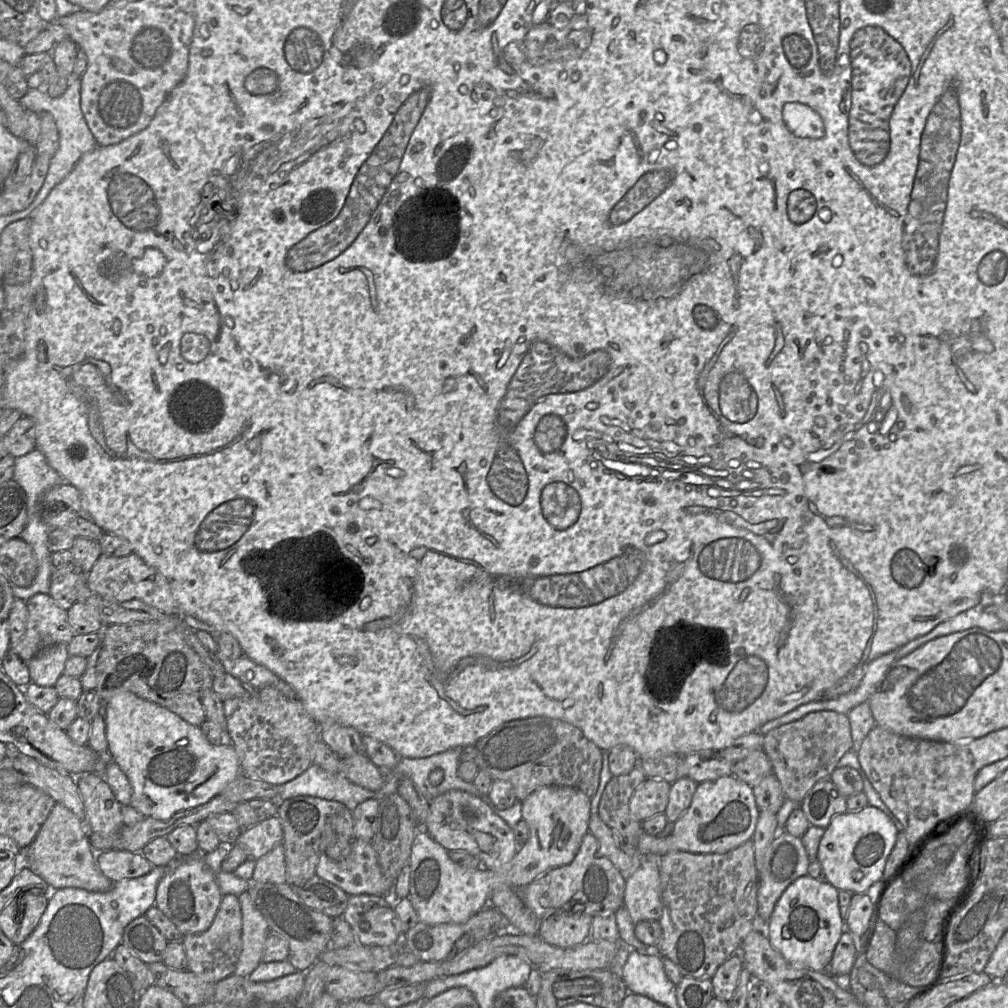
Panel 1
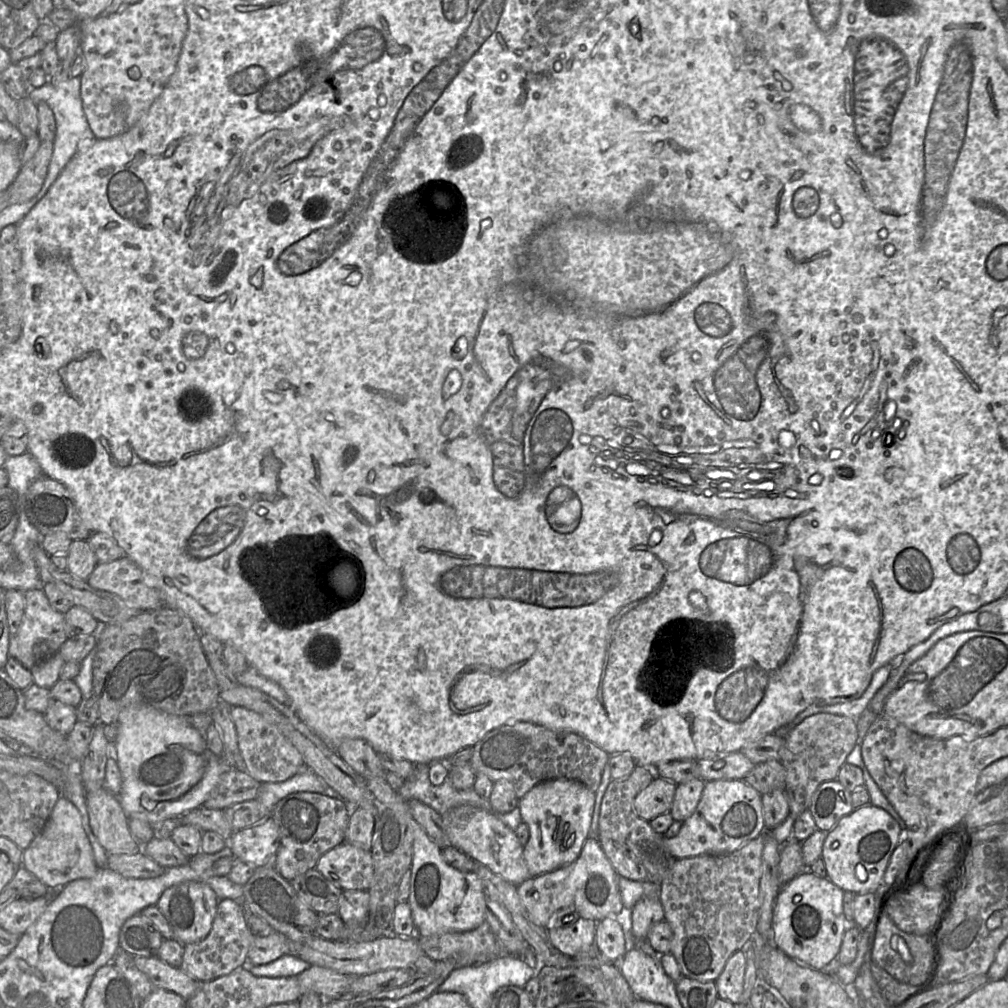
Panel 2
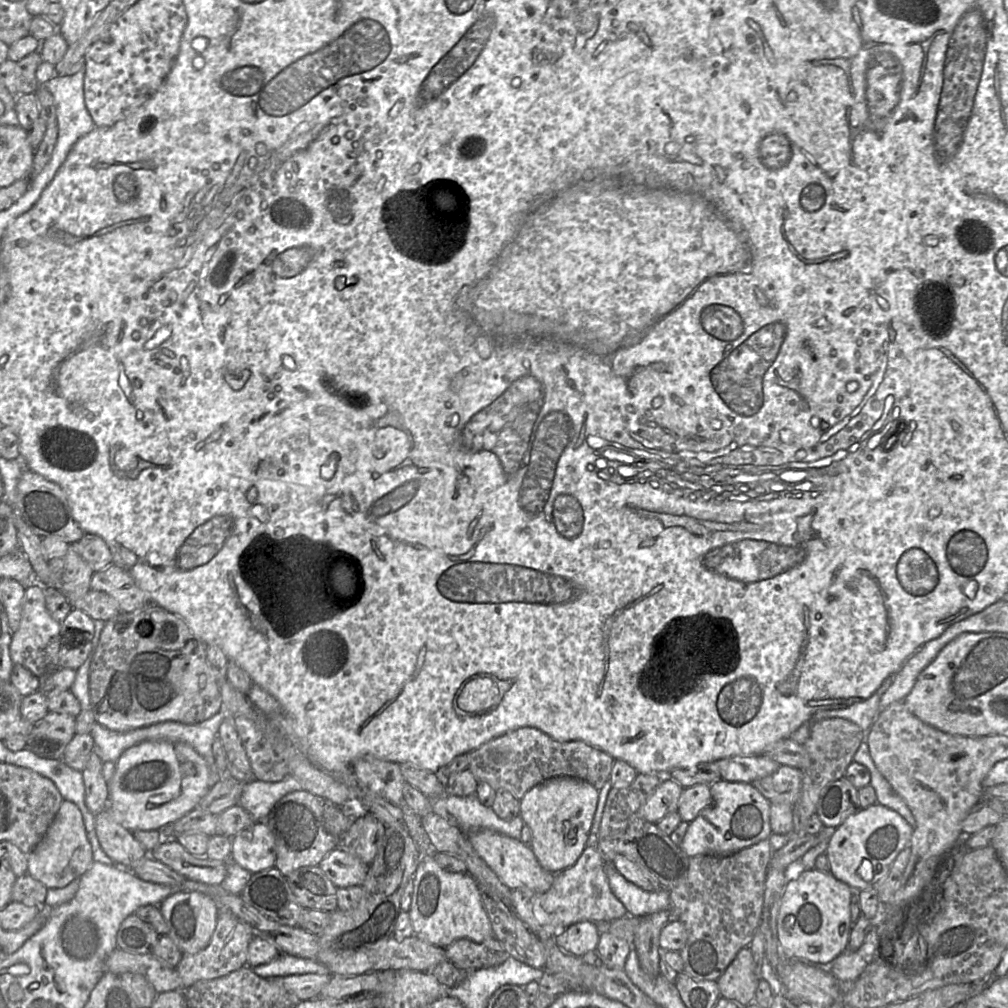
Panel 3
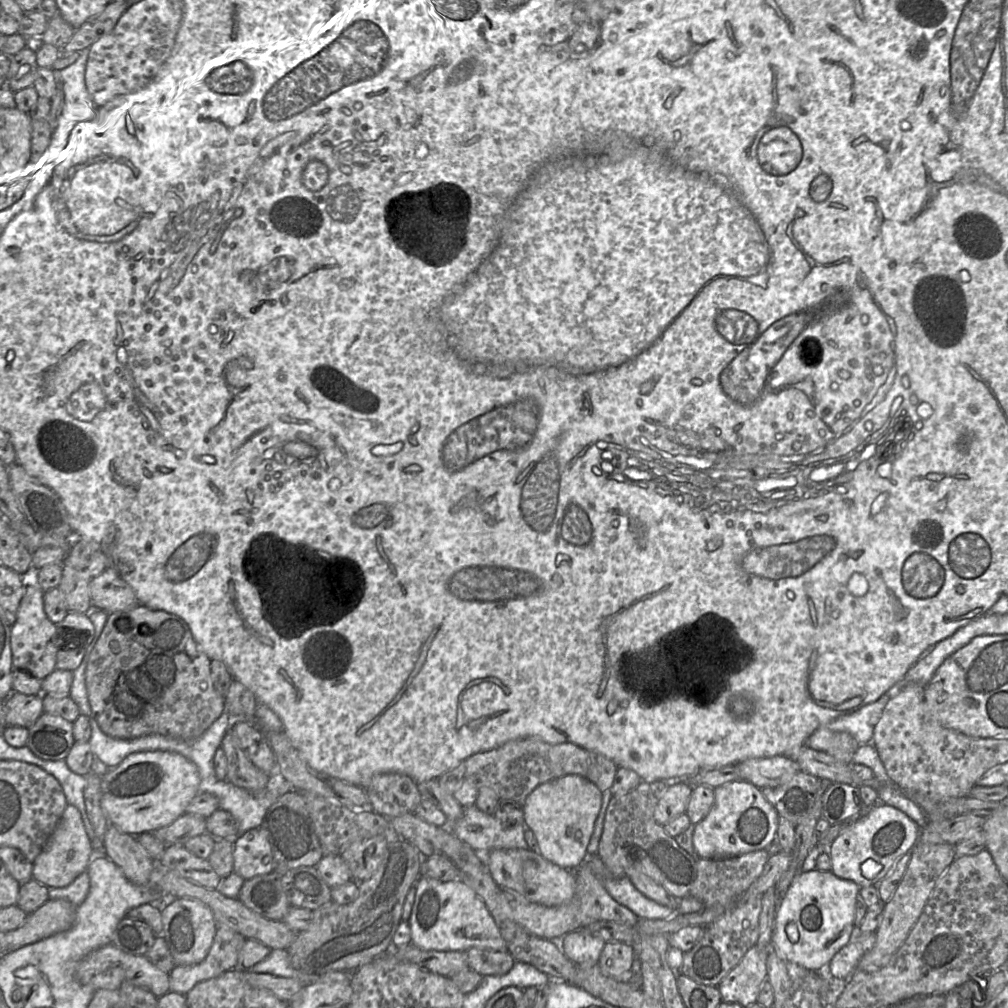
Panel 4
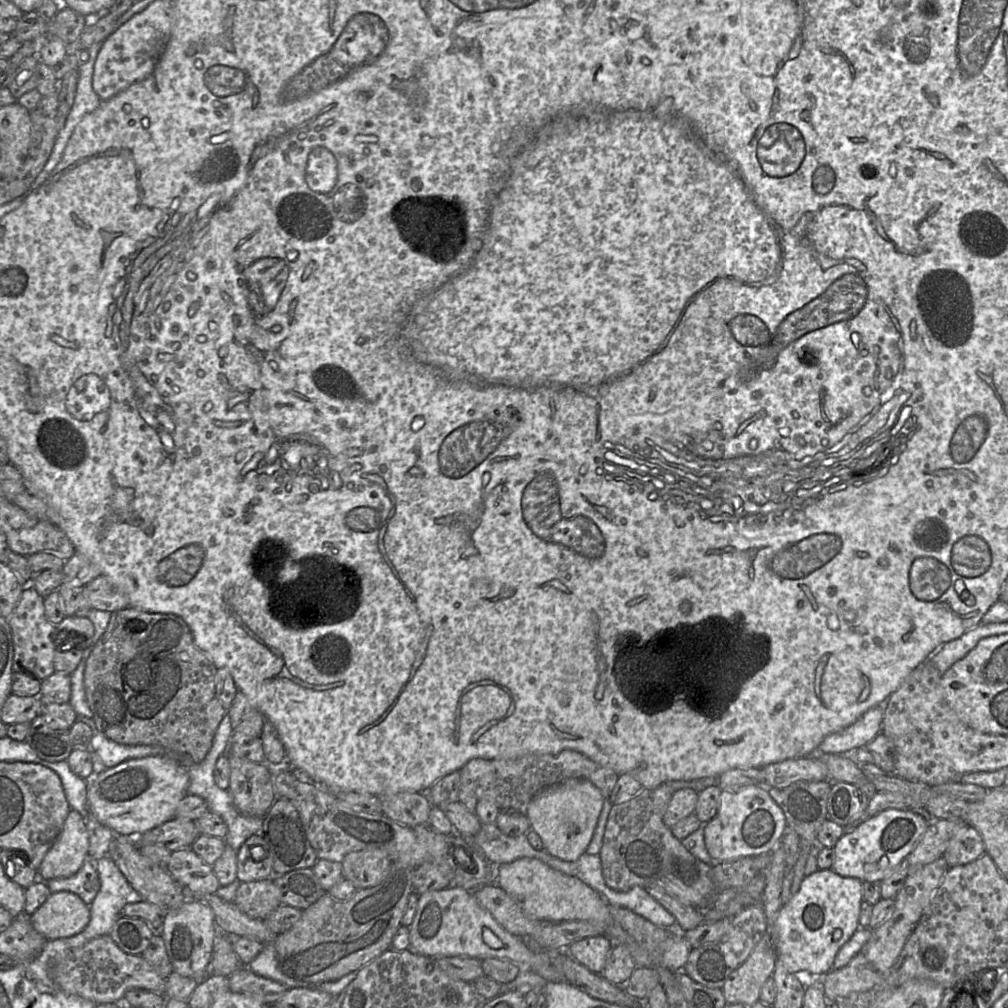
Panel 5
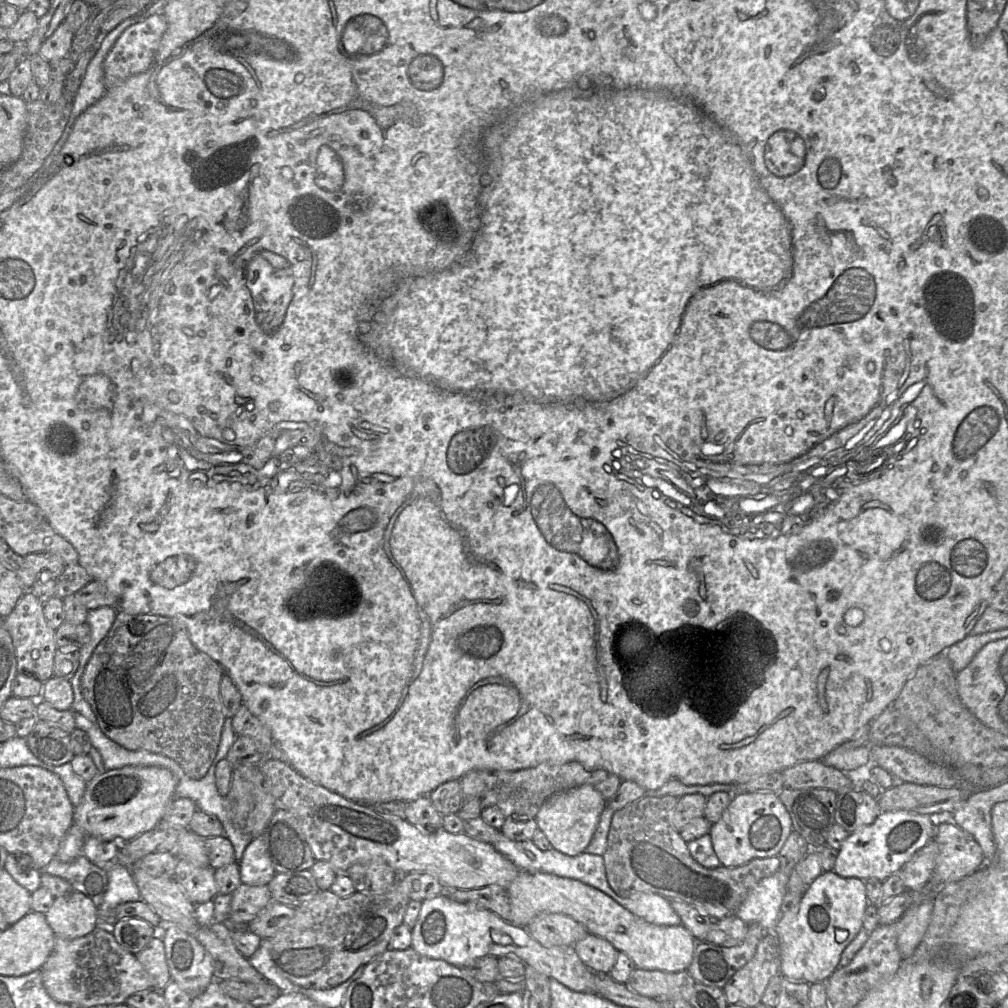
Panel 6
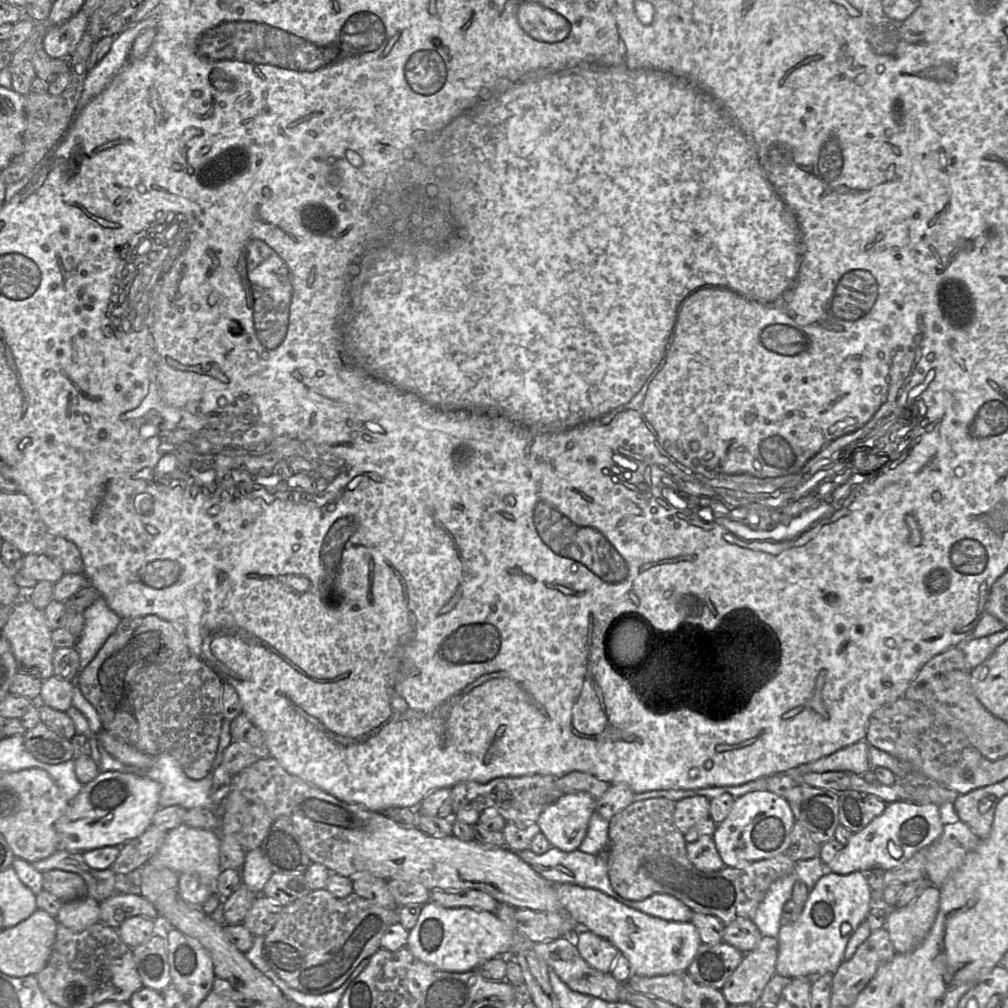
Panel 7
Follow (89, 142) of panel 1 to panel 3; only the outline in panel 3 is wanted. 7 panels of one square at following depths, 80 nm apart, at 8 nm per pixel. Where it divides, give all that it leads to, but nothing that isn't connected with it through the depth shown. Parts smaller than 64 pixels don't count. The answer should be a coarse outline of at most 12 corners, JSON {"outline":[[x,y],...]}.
{"outline":[[85,67],[45,87],[58,136],[41,171],[44,189],[75,143],[95,127],[85,105]]}

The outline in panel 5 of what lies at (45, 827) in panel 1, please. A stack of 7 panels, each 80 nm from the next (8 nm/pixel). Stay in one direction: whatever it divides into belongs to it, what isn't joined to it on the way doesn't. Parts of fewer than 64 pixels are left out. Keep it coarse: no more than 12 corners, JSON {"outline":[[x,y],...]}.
{"outline":[[71,809],[37,869],[39,879],[68,878],[88,855],[82,815]]}

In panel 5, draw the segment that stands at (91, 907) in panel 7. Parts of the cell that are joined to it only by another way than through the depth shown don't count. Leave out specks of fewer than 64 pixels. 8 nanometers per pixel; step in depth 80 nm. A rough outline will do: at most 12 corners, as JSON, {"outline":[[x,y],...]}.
{"outline":[[50,893],[29,918],[47,940],[85,929],[90,906]]}

